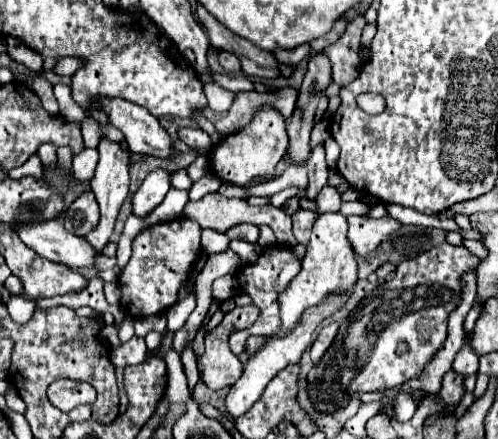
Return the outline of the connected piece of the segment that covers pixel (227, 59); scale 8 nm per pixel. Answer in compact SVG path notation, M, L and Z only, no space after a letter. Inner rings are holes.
M221 51L221 53L219 53L219 63L221 63L221 67L223 67L227 73L237 73L237 71L241 69L239 59L237 59L233 53L229 53L229 51Z

